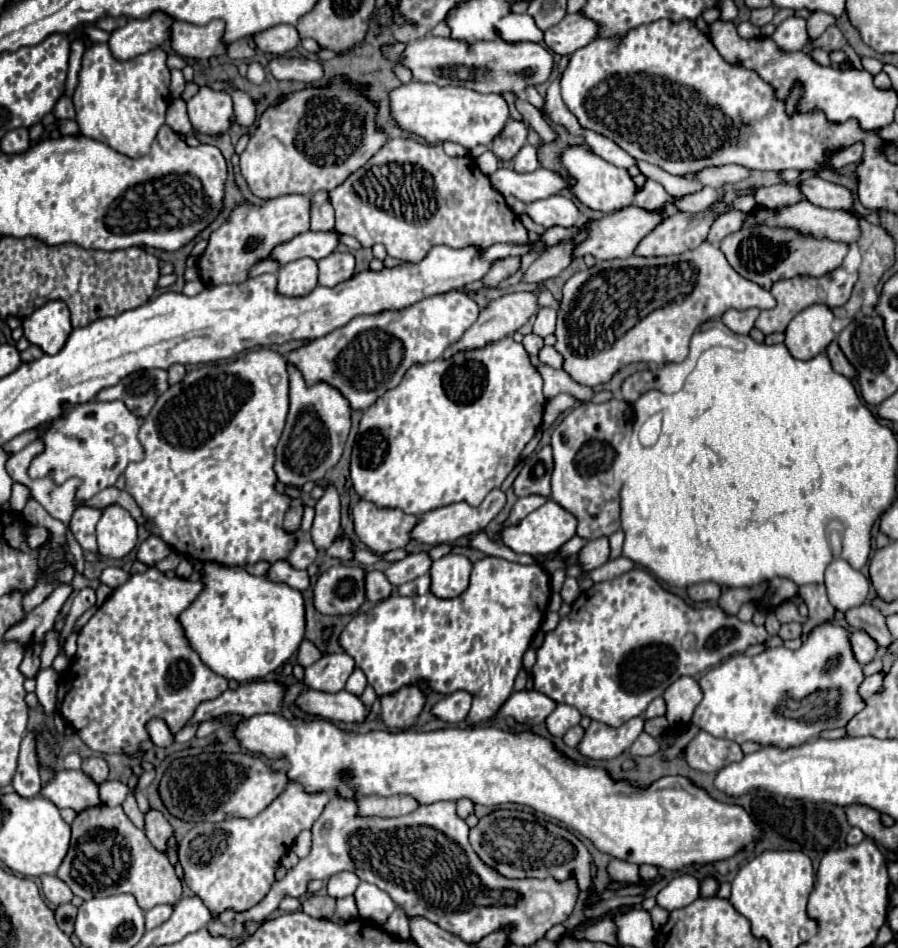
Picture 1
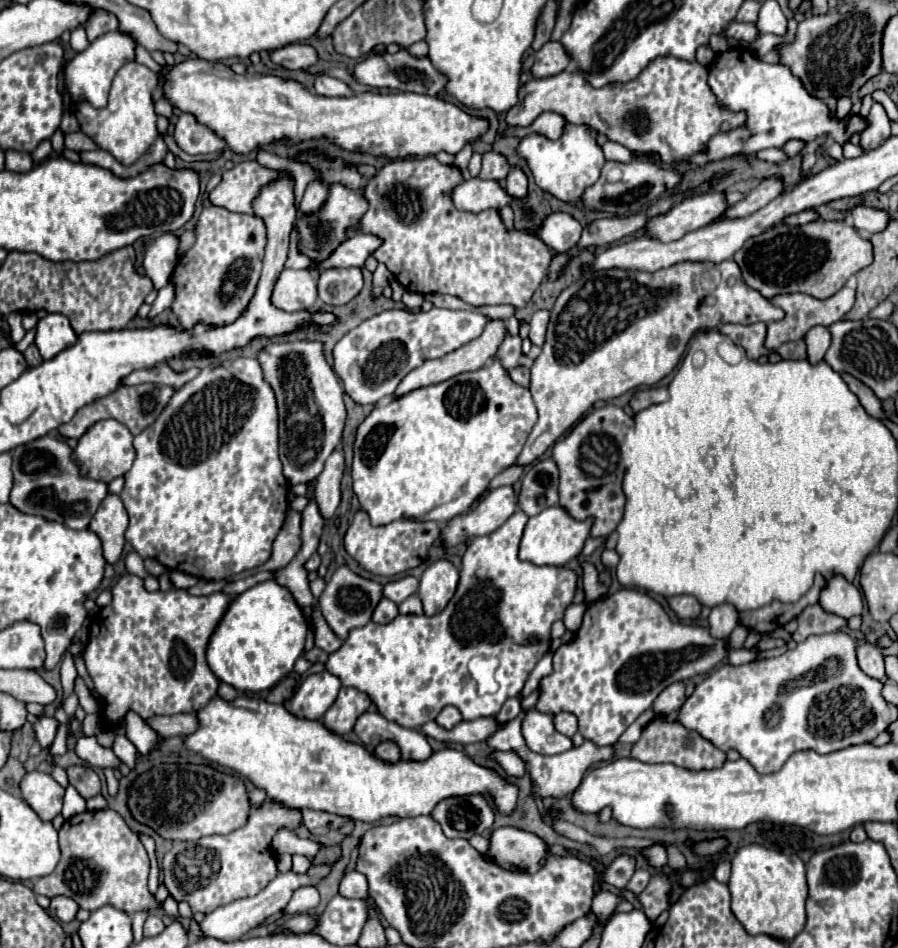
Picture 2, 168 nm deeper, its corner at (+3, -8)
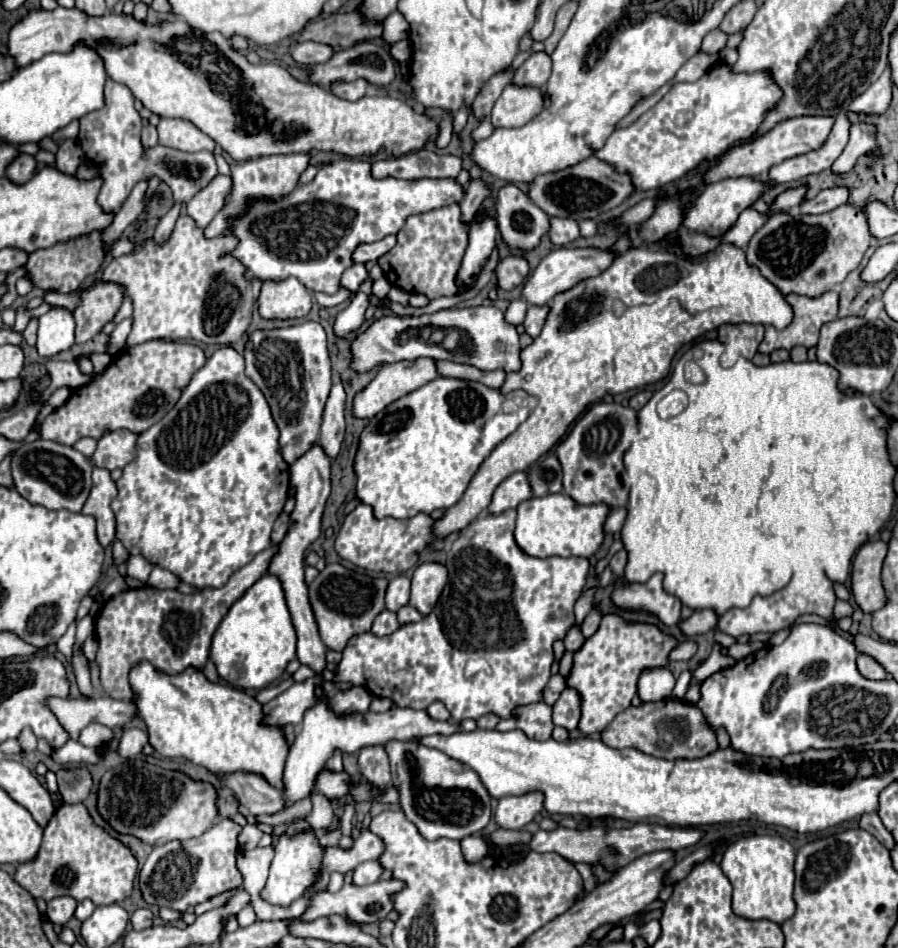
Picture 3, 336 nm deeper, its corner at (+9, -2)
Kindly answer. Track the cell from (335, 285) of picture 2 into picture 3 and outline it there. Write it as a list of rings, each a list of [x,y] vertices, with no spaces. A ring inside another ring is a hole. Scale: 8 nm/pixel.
[[[354,264],[350,266],[348,270],[344,270],[340,282],[342,282],[342,288],[350,290],[350,292],[356,292],[358,286],[368,278],[368,272],[366,272],[366,266],[364,264]]]

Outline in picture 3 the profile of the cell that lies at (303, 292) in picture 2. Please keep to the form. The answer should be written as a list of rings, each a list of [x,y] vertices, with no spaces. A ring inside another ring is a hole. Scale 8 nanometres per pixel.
[[[286,278],[282,282],[266,282],[258,298],[258,310],[262,318],[304,318],[312,308],[312,296],[298,282],[298,278]]]

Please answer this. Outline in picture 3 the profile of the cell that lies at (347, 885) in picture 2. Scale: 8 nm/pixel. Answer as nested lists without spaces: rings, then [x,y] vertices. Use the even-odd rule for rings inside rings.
[[[370,860],[370,862],[362,862],[360,866],[356,866],[352,870],[352,884],[356,886],[368,886],[368,884],[374,884],[380,876],[382,876],[382,866],[376,862],[376,860]]]

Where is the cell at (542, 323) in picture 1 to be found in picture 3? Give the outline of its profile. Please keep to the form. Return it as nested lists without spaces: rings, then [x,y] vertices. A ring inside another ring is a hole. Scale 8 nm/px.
[[[528,306],[528,314],[526,314],[526,320],[524,320],[524,328],[526,332],[536,338],[544,326],[544,320],[548,316],[548,306]]]

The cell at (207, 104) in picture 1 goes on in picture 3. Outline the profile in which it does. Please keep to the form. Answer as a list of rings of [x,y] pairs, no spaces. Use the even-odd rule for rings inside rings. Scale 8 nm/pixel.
[[[162,118],[158,124],[158,136],[162,146],[170,146],[182,152],[200,152],[214,150],[214,140],[198,130],[192,122],[180,118]]]

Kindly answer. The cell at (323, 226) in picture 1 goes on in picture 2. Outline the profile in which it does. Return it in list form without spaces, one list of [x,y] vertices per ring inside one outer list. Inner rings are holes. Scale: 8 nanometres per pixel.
[[[322,180],[310,182],[300,200],[300,212],[316,212],[316,208],[324,204],[324,196],[328,196],[328,186]]]

